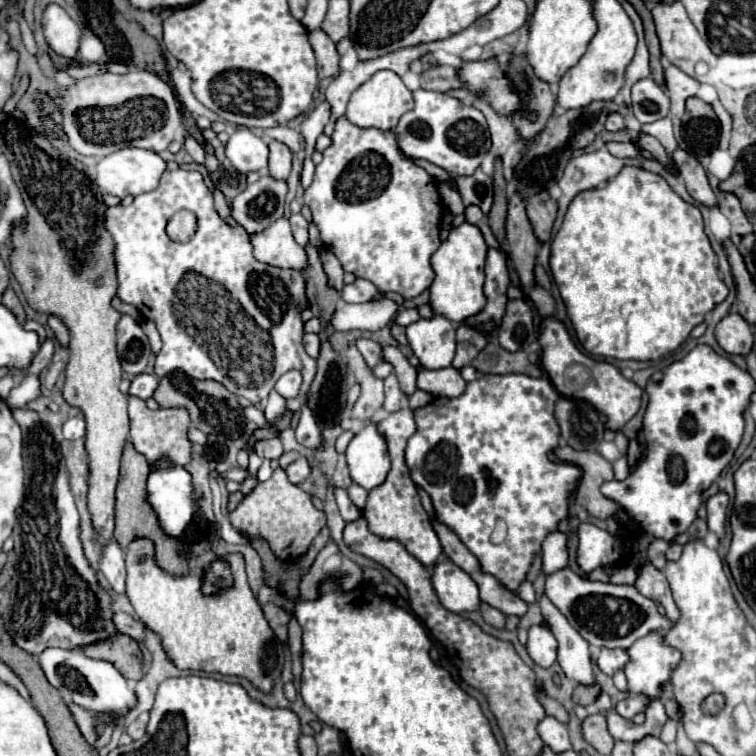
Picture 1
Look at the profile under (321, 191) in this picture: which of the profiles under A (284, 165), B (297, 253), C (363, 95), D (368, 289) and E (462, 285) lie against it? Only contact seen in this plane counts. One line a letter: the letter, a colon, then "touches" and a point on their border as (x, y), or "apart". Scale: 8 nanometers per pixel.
A: apart
B: apart
C: touches (365, 128)
D: touches (369, 282)
E: touches (431, 266)

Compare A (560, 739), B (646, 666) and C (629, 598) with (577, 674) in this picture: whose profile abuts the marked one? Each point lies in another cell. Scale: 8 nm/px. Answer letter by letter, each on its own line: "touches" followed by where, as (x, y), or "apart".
A: apart
B: apart
C: touches (567, 621)

